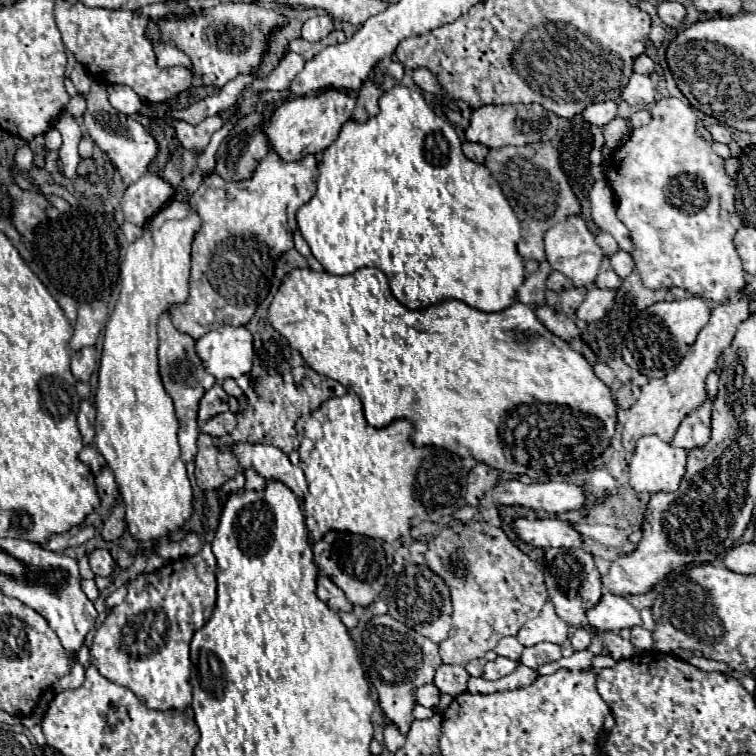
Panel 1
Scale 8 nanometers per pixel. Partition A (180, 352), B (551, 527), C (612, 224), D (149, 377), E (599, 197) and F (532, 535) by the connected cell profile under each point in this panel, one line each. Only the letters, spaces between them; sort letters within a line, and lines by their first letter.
A
B F
C E
D

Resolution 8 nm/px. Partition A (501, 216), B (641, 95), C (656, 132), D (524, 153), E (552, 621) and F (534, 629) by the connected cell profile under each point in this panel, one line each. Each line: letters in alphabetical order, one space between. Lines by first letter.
A
B
C
D
E F

